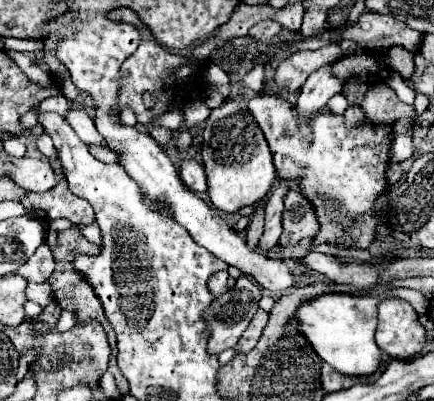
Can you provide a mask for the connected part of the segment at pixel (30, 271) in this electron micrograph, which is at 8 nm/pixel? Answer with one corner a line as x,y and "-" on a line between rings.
42,242
38,246
38,250
30,256
30,260
22,268
18,268
16,274
26,276
28,282
44,282
52,274
54,264
56,262
54,262
54,256
52,256
50,246
46,242

